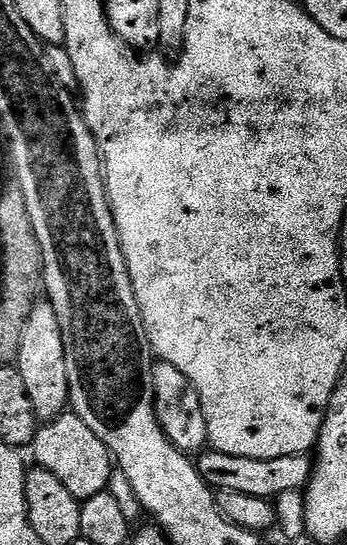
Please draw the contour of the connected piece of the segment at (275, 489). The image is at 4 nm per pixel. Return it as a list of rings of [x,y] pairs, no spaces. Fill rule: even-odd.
[[[210,448],[197,455],[196,465],[202,479],[215,491],[244,492],[248,496],[277,500],[281,494],[305,491],[310,483],[312,458],[305,453],[276,456],[276,460],[252,460],[248,456],[232,456]]]

